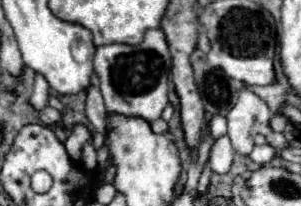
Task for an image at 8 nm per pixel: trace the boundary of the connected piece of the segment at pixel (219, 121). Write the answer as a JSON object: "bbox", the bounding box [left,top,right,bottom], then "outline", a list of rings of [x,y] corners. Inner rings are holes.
{"bbox":[209,116,227,140],"outline":[[[213,116],[211,126],[209,126],[209,132],[211,132],[211,138],[213,140],[225,136],[227,134],[227,122],[225,122],[225,118],[223,116]]]}

